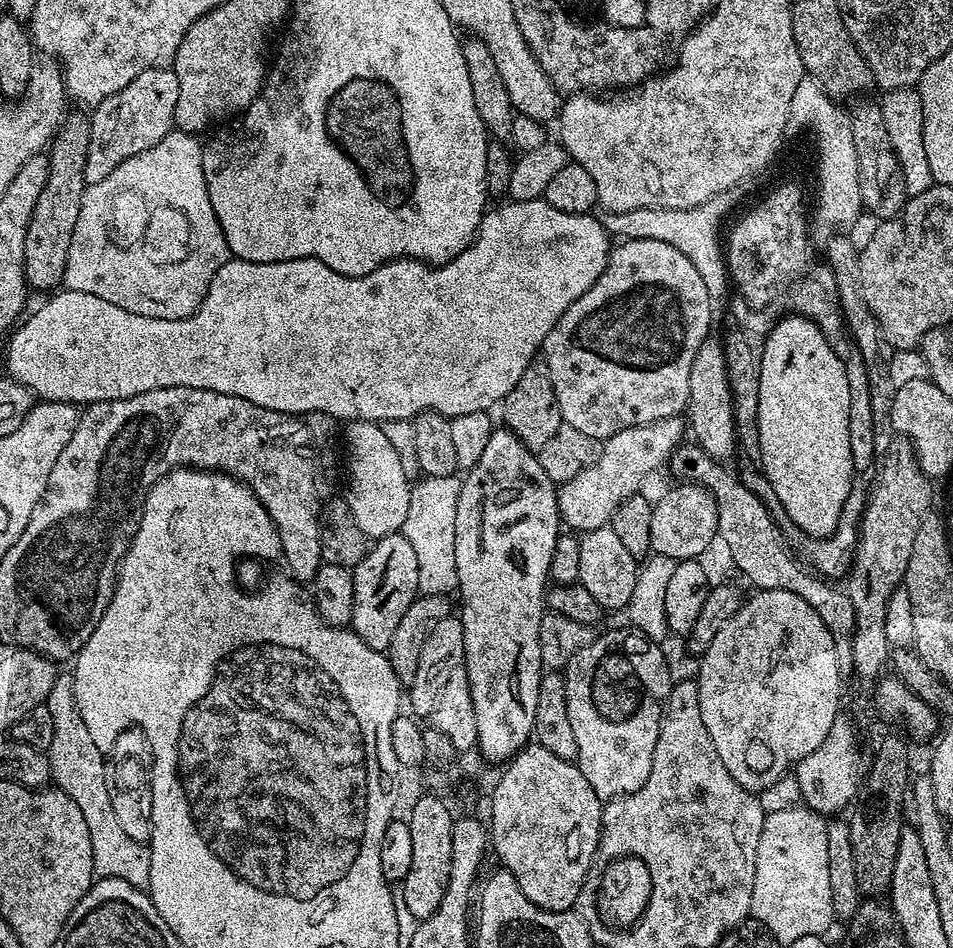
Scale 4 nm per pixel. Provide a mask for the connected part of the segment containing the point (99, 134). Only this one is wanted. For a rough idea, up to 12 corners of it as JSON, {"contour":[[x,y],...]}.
{"contour":[[142,70],[95,105],[86,182],[173,131],[178,78]]}

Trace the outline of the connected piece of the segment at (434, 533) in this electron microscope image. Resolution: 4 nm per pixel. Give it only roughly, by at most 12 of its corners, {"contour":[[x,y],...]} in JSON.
{"contour":[[459,475],[412,484],[402,534],[421,596],[457,591]]}

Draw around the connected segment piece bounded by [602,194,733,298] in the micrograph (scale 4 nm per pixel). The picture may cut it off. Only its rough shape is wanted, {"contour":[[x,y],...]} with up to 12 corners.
{"contour":[[731,195],[686,210],[604,212],[609,237],[674,246],[714,298],[730,288]]}

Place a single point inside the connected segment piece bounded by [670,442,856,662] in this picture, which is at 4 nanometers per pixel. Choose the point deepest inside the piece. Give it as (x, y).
(757, 547)

